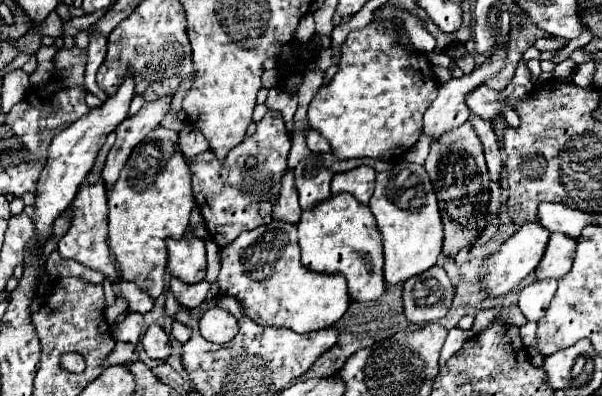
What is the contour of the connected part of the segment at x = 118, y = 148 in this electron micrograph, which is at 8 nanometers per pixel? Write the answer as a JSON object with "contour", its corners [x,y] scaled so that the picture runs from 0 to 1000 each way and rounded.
{"contour":[[[261,247],[257,258],[241,258],[238,273],[221,293],[211,298],[208,308],[201,308],[191,328],[194,354],[191,369],[181,379],[174,424],[171,424],[171,460],[178,470],[178,485],[184,485],[184,475],[191,470],[198,434],[204,424],[204,414],[211,409],[211,399],[218,394],[221,374],[228,364],[234,364],[241,354],[241,343],[264,318],[264,308],[271,303],[271,293],[281,283],[284,253],[277,247]]]}

